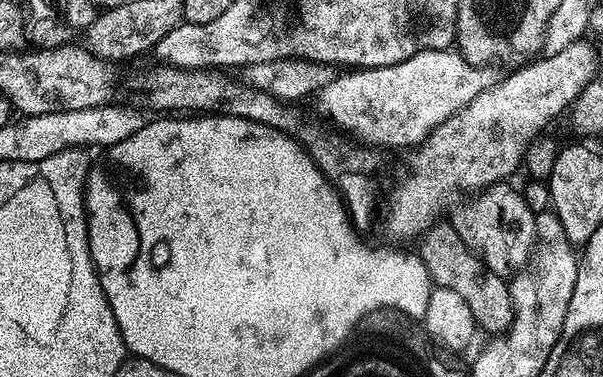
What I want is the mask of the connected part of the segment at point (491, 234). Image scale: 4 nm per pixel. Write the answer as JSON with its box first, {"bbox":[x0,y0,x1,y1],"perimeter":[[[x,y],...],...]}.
{"bbox":[451,182,537,278],"perimeter":[[[502,182],[483,188],[466,202],[462,208],[452,209],[451,223],[459,238],[473,253],[485,264],[490,272],[502,278],[512,278],[529,263],[529,256],[533,253],[533,242],[537,239],[535,234],[535,213],[529,208],[524,195],[512,188],[512,183]]]}

